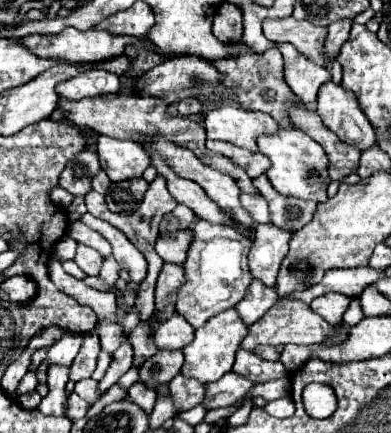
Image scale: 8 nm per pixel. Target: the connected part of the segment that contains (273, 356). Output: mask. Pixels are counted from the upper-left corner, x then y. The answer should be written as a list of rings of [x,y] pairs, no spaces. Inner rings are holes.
[[[258,345],[258,347],[254,349],[254,353],[260,355],[260,357],[264,357],[264,359],[268,359],[268,361],[278,361],[278,359],[280,359],[280,353],[278,353],[276,347],[272,347],[272,345]]]

